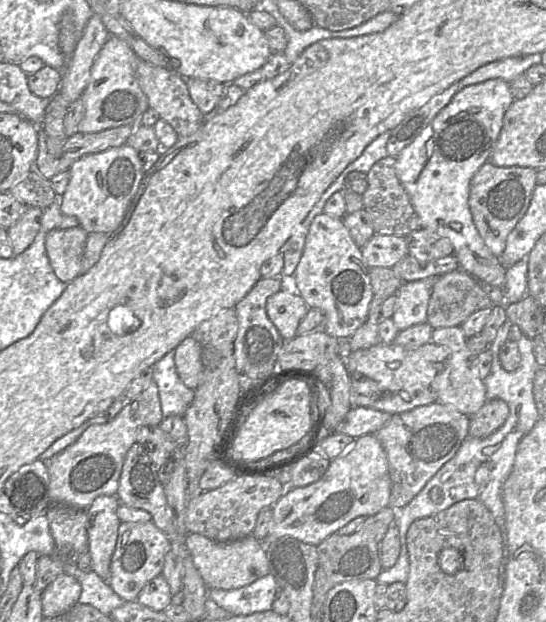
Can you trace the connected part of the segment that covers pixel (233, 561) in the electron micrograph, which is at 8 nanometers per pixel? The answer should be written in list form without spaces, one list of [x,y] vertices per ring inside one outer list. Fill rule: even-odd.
[[[188,533],[185,544],[209,589],[240,588],[270,573],[265,546],[262,546],[253,535],[228,542],[217,542],[198,533]]]

